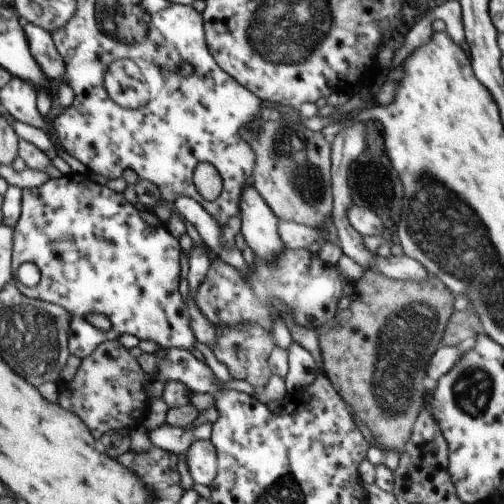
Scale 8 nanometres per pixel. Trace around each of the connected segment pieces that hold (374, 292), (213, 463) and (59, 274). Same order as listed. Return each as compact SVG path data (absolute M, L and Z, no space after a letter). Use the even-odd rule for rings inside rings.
M369 269L350 287L348 297L349 307L339 309L330 321L316 329L323 360L322 373L342 397L342 401L351 406L355 416L365 424L376 446L400 453L423 405L425 370L435 350L441 345L453 298L437 277L431 276L427 281L416 283L387 278Z
M193 440L184 454L191 480L209 487L217 474L217 458L212 443L208 440Z
M63 175L61 178L47 179L37 188L21 189L22 198L19 220L17 220L17 224L12 228L14 231L12 265L15 268L23 262L34 263L37 266L40 278L34 286L26 287L17 280L17 276L14 274L14 285L19 289L21 294L29 298L49 302L67 310L67 314L69 314L69 330L67 330L68 354L77 358L89 357L103 341L112 341L113 339L117 339L121 334L131 334L139 341L153 341L157 346L164 349L177 348L179 350L191 350L193 344L195 344L195 338L193 338L191 328L189 328L187 308L183 306L183 300L181 300L181 296L177 292L177 280L179 280L179 244L177 244L177 240L167 234L165 225L161 226L161 221L155 216L152 210L136 210L132 204L123 200L121 193L113 192L113 190L107 188L105 185L91 184L91 181L87 175ZM93 312L107 316L107 320L111 323L111 328L107 332L101 331L85 321L85 316L89 316Z

